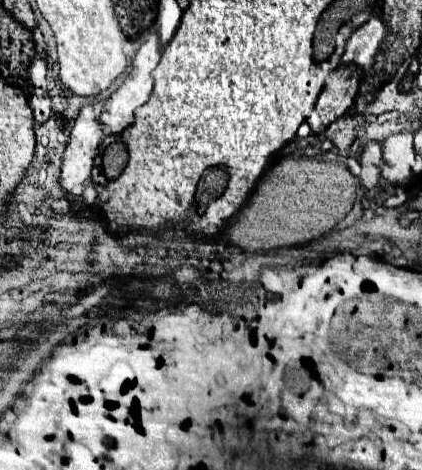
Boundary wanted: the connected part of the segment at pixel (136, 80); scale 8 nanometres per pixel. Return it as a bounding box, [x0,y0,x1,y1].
[100,31,162,135]

